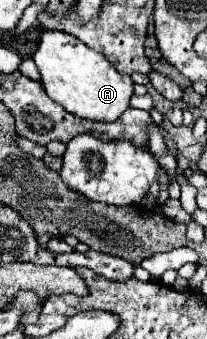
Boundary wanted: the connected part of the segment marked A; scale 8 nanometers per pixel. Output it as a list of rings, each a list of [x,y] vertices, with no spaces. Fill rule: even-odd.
[[[42,30],[32,58],[40,70],[46,94],[66,112],[86,120],[114,122],[124,110],[128,110],[134,86],[130,76],[118,74],[104,54],[88,48],[76,36],[60,30]]]

